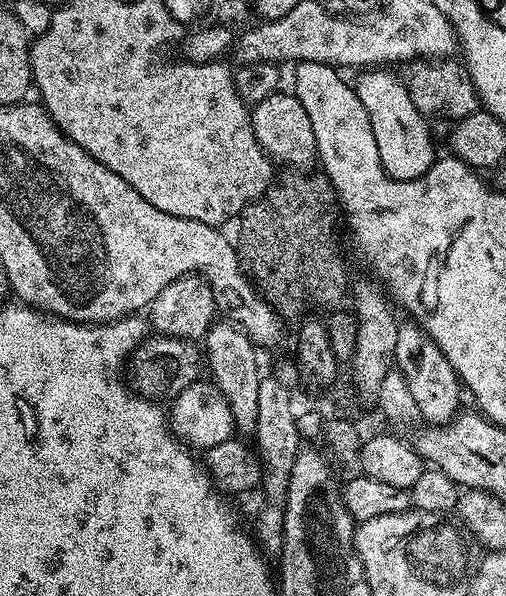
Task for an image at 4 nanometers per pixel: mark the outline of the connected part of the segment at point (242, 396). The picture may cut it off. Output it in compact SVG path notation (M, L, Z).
M217 319L203 338L207 350L207 369L211 372L211 380L223 391L223 399L231 407L233 423L238 434L253 435L256 431L256 412L258 410L259 385L263 370L257 366L258 346L243 332L238 325L228 319Z

